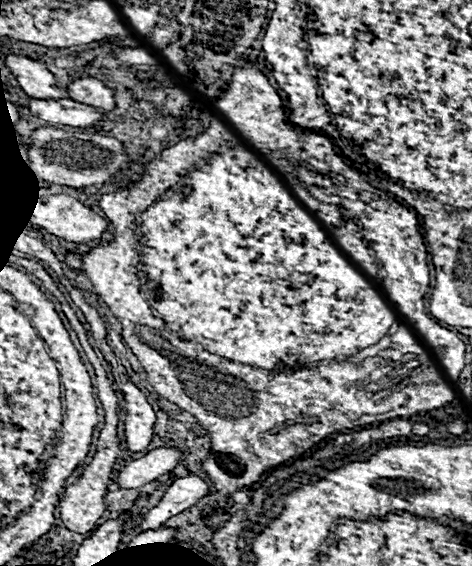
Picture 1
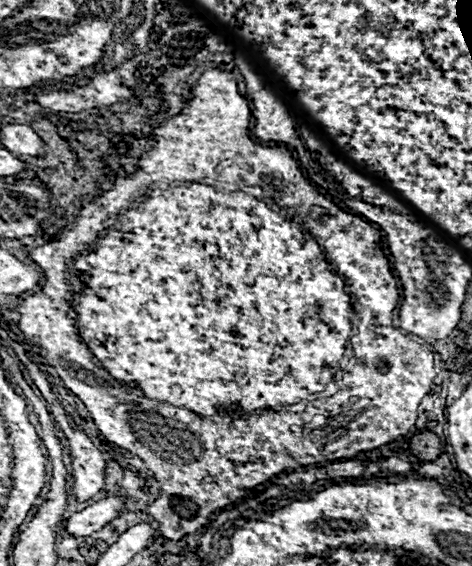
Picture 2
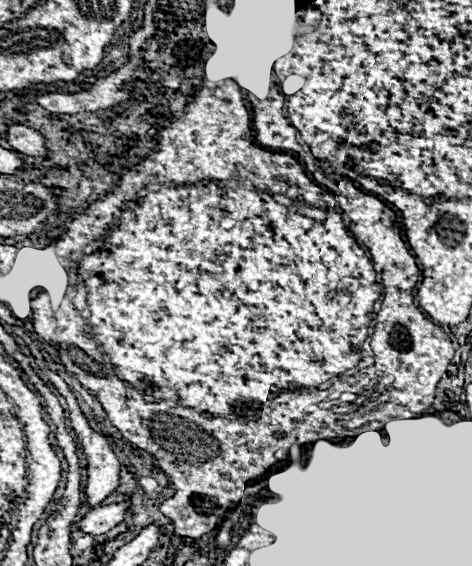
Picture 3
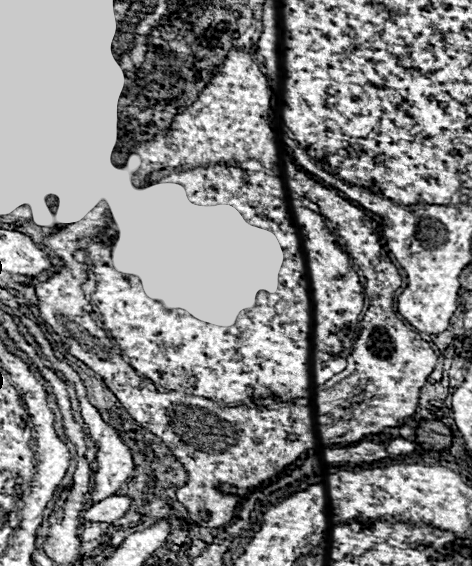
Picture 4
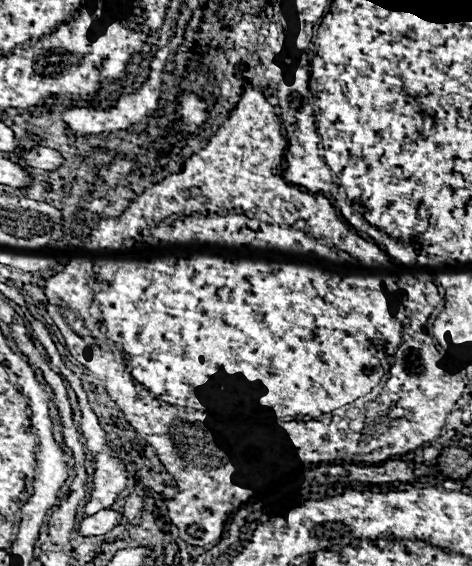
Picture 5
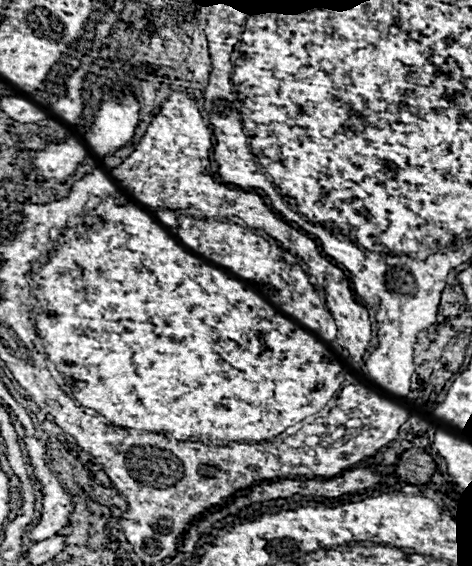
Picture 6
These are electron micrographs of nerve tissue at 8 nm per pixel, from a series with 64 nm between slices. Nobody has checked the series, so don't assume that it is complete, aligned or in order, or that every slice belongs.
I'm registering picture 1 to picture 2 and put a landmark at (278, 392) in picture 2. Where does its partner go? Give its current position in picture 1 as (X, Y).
(336, 345)

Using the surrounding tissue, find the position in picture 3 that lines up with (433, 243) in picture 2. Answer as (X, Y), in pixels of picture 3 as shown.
(449, 228)

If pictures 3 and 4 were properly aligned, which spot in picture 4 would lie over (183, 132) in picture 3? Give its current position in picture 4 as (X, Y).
(203, 122)

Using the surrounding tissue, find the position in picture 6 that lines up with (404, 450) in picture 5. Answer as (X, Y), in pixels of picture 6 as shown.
(362, 461)

